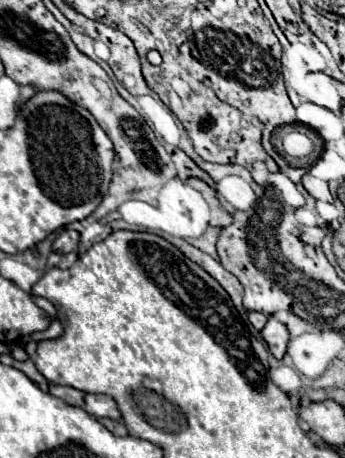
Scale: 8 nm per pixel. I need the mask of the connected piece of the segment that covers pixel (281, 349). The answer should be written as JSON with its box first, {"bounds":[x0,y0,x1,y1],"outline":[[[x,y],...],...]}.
{"bounds":[260,316,288,360],"outline":[[[268,316],[268,322],[266,322],[266,326],[262,328],[260,334],[266,340],[266,344],[268,344],[270,352],[274,354],[274,358],[280,360],[284,356],[286,344],[288,344],[288,330],[286,330],[286,326],[280,320],[276,320],[274,316]]]}

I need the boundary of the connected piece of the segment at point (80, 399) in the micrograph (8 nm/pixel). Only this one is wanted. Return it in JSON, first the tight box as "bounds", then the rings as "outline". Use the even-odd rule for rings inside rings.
{"bounds":[48,386,84,406],"outline":[[[50,386],[48,392],[60,400],[64,400],[66,404],[72,404],[72,406],[84,404],[84,392],[72,388],[72,386]]]}

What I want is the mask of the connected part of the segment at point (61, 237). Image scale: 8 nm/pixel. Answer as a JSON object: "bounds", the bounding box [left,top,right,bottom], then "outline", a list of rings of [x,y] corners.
{"bounds":[52,230,78,254],"outline":[[[62,230],[52,244],[52,252],[58,252],[58,254],[76,252],[76,248],[78,248],[78,232],[74,230]]]}

